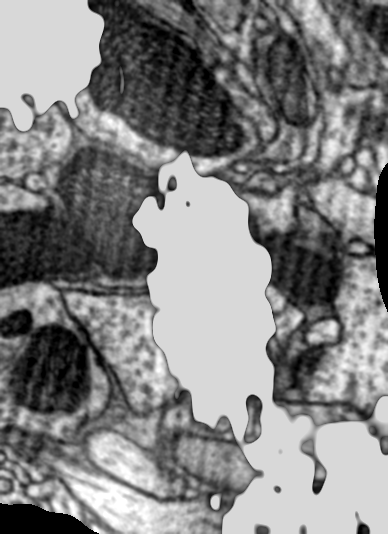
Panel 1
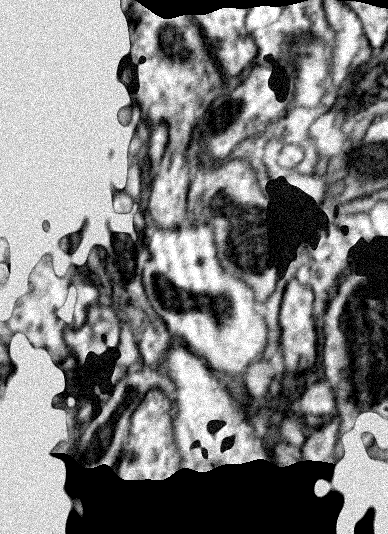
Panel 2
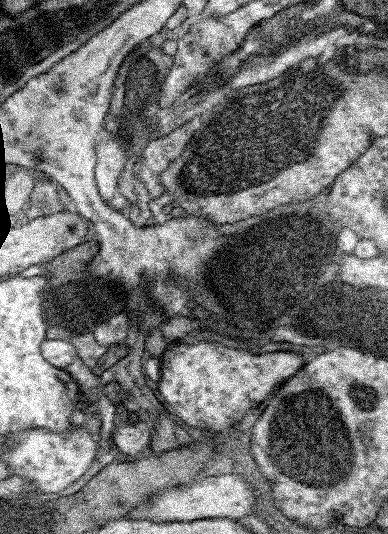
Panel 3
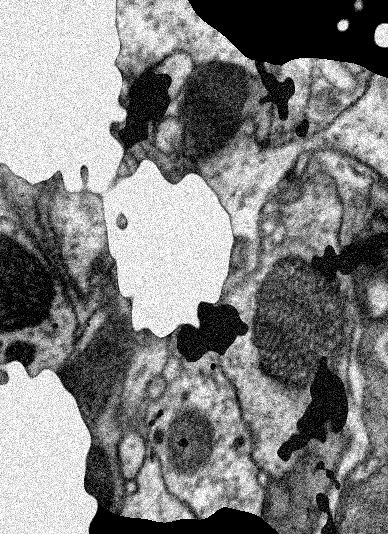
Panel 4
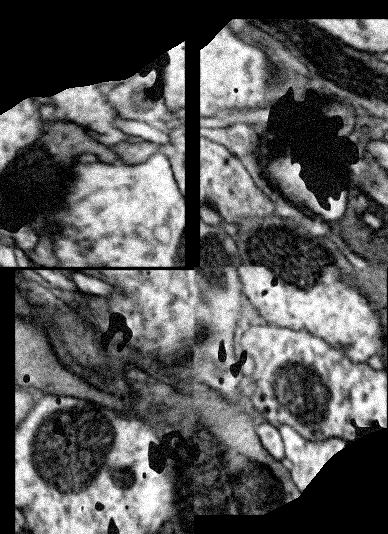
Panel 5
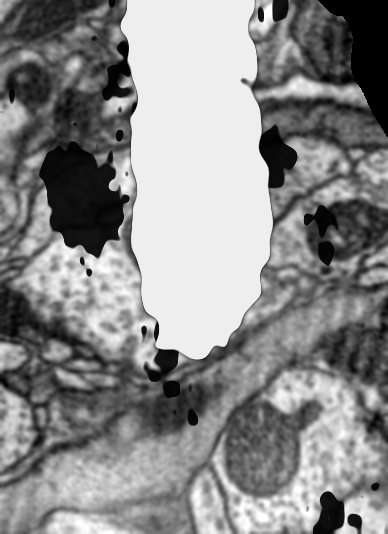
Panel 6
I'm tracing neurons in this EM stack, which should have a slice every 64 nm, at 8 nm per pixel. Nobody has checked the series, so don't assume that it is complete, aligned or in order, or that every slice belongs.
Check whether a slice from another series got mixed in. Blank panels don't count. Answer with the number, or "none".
2

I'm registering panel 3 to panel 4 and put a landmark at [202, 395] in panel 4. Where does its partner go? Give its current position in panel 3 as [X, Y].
[357, 203]

